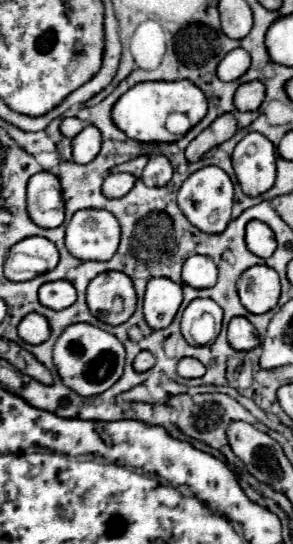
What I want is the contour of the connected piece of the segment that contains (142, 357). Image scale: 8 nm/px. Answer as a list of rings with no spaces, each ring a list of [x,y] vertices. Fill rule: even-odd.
[[[140,351],[138,355],[136,355],[136,359],[134,359],[134,369],[136,371],[148,371],[148,369],[152,369],[154,367],[154,355],[150,353],[150,351]]]

